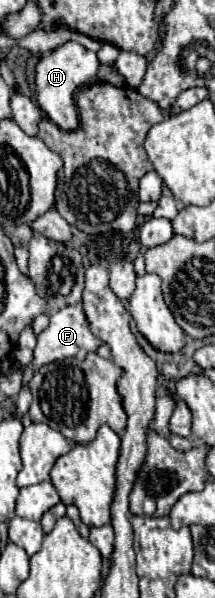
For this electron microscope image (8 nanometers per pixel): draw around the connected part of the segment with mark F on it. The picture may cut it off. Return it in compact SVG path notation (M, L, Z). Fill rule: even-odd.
M66 306L62 310L58 310L56 314L50 316L50 324L38 334L38 342L36 348L32 352L32 366L34 370L40 370L44 364L56 362L56 360L64 360L64 358L78 358L82 360L88 352L94 352L102 342L90 332L86 316L82 306Z

